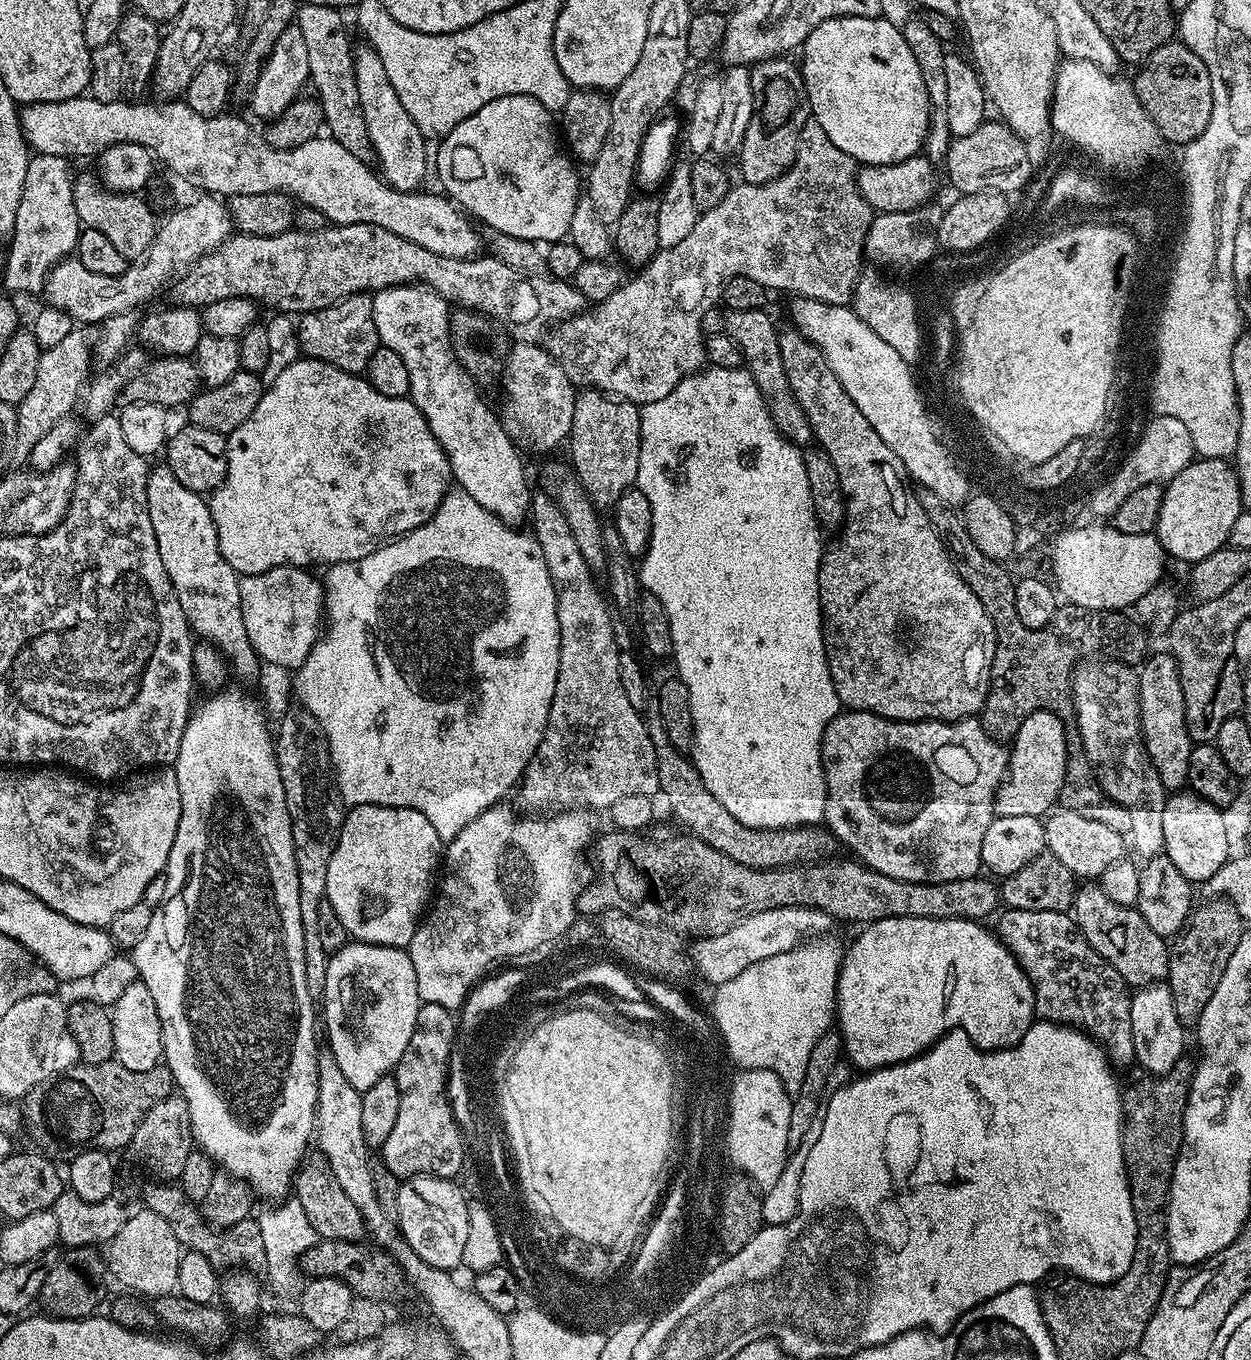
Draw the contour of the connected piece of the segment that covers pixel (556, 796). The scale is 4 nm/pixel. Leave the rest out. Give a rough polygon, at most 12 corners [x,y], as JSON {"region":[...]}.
{"region":[[547,492],[531,531],[560,653],[519,807],[655,797],[609,601]]}

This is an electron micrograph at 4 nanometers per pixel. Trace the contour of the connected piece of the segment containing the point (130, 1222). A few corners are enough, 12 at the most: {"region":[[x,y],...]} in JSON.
{"region":[[141,1210],[106,1248],[121,1289],[176,1292],[182,1249],[166,1218]]}

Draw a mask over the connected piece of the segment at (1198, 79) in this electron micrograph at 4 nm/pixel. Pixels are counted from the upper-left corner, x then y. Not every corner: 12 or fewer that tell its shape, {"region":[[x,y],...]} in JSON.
{"region":[[1178,38],[1133,77],[1166,136],[1190,139],[1208,116],[1204,66]]}

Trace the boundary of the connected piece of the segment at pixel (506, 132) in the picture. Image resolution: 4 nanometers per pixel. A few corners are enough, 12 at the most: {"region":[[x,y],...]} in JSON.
{"region":[[540,100],[486,102],[439,141],[453,204],[567,237],[582,176]]}

